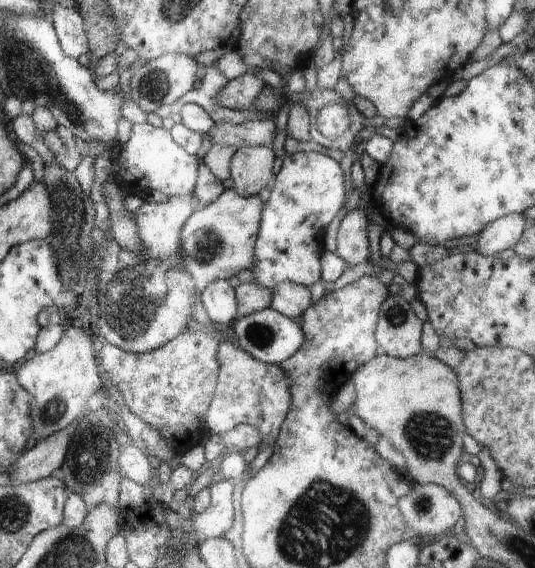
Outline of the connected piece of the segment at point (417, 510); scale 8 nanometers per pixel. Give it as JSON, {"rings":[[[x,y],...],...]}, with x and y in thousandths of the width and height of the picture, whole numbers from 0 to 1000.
{"rings":[[[778,849],[774,861],[744,886],[744,893],[751,896],[751,907],[770,928],[785,938],[789,945],[781,949],[817,949],[845,937],[845,931],[856,914],[865,908],[865,900],[856,880],[826,856],[783,852]]]}

